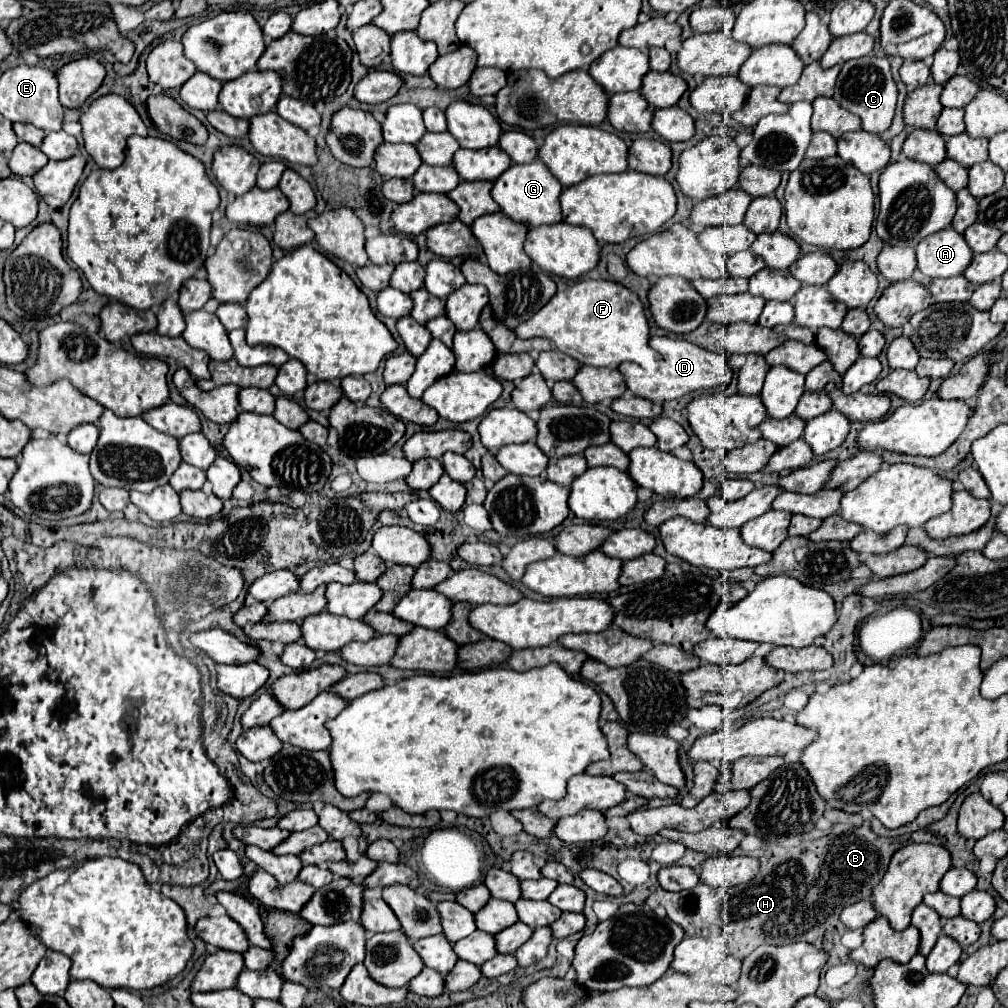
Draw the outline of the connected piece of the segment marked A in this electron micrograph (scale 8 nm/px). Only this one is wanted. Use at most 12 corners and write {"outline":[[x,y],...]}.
{"outline":[[944,228],[916,246],[918,270],[930,278],[962,274],[972,250]]}

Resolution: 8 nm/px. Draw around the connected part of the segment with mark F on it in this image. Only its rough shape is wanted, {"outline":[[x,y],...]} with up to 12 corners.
{"outline":[[610,280],[556,292],[516,328],[580,364],[652,368],[644,304]]}

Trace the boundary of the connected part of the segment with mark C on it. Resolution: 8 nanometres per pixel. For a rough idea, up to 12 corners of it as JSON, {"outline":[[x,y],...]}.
{"outline":[[886,58],[844,62],[834,90],[862,130],[890,128],[898,88]]}

